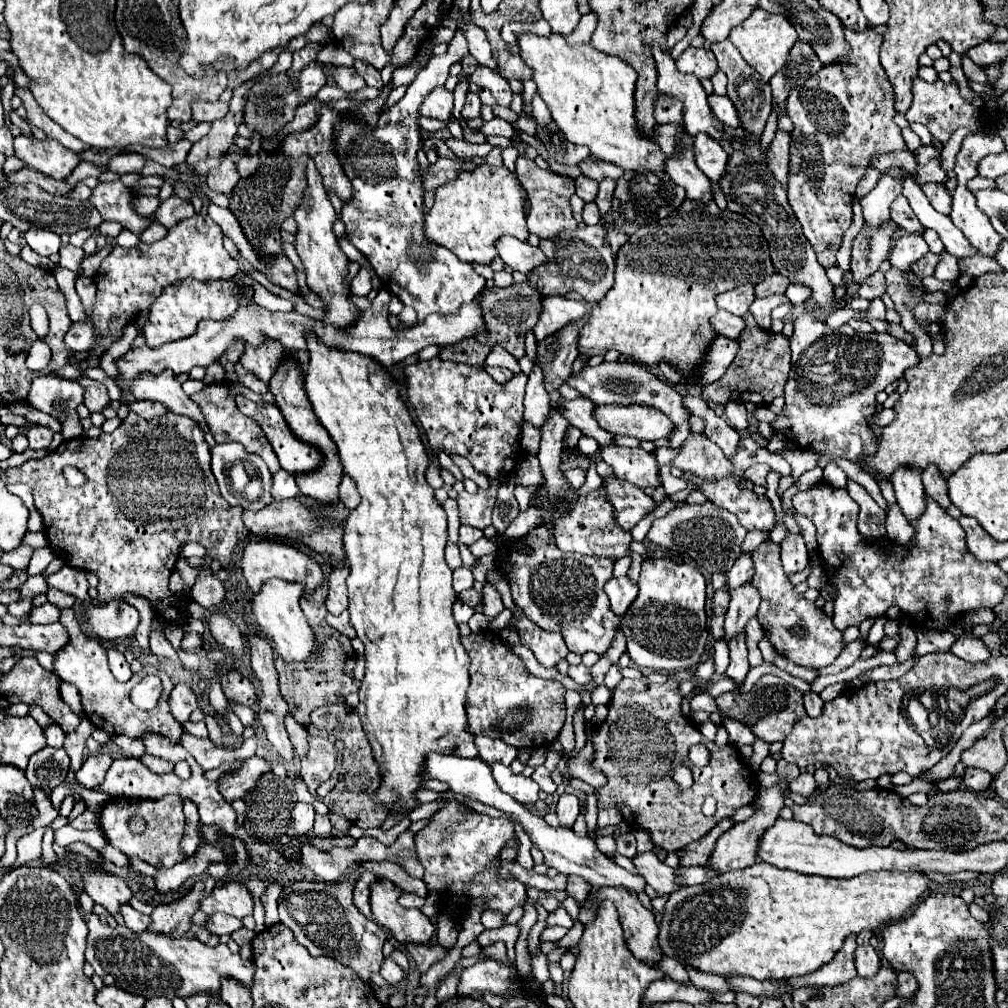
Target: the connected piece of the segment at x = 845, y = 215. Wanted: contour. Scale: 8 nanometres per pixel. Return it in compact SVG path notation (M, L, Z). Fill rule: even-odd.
M845 29L845 41L849 43L849 53L837 63L823 65L813 77L803 85L791 87L785 101L787 115L793 121L791 131L791 149L789 149L789 205L793 207L795 217L799 219L807 241L813 245L817 259L823 267L837 267L837 251L843 241L843 233L853 223L851 203L855 199L855 187L869 167L869 159L875 153L903 151L905 143L901 129L893 123L893 87L879 63L883 35L865 29L861 33Z

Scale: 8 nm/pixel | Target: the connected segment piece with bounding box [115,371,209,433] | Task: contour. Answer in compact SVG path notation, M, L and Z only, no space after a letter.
M173 371L141 375L141 379L133 379L133 383L121 383L121 379L115 379L115 385L121 389L123 395L131 395L133 399L161 401L169 411L195 419L203 433L209 431L201 407L197 407L197 403L193 403L191 397L181 389L181 383L175 379Z

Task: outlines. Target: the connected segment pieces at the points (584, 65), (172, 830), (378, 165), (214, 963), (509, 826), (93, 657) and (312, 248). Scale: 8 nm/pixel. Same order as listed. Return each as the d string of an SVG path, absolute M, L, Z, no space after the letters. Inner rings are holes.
M551 31L549 37L541 37L535 33L521 33L517 35L517 45L519 53L525 65L533 69L533 81L537 85L537 95L547 103L553 121L557 127L563 131L563 135L575 143L575 145L587 145L591 155L609 163L615 163L623 169L631 171L665 171L665 159L667 155L661 151L655 139L645 139L637 125L635 125L635 105L633 105L633 95L635 95L635 81L637 73L633 67L629 67L623 59L607 55L597 51L595 47L587 45L567 45L565 37L561 33Z
M165 795L165 799L113 799L101 809L101 829L105 831L105 837L109 843L125 853L127 857L139 857L151 865L163 865L171 867L171 847L179 845L183 837L185 827L185 815L183 815L183 801L177 795ZM131 815L141 815L147 821L147 829L141 835L135 835L129 831L127 823Z
M461 29L455 31L447 51L443 55L433 55L425 69L417 73L415 80L407 87L405 97L393 105L391 109L385 109L379 117L377 127L367 127L365 123L353 121L353 119L341 119L337 123L337 149L341 149L341 163L345 169L345 175L353 183L353 201L343 205L343 223L345 223L345 233L349 235L349 241L367 257L367 261L373 265L375 273L379 275L383 287L387 287L391 293L395 293L403 305L409 305L417 311L417 319L425 319L429 313L447 313L457 311L457 299L459 301L469 301L473 297L471 289L483 289L485 279L475 273L471 263L465 263L457 259L451 251L445 251L445 247L433 245L425 241L423 235L423 185L419 177L419 165L417 165L417 151L419 151L419 105L427 97L427 93L437 87L445 85L449 77L449 67L463 57L469 55L467 49L467 39Z
M81 911L89 935L87 935L87 963L95 969L95 975L103 979L105 985L121 987L123 991L129 991L133 995L141 995L145 999L165 995L167 999L173 997L189 997L193 993L207 993L207 991L219 991L221 977L229 975L237 981L251 985L255 963L245 961L239 955L231 953L231 949L223 943L217 947L207 947L195 937L171 937L171 935L159 935L153 931L143 931L141 935L129 931L123 925L107 925L101 921L99 915Z
M457 801L447 803L437 815L431 817L433 821L417 831L415 845L419 861L425 867L423 881L427 883L429 891L449 891L459 893L465 903L485 897L485 909L495 909L501 913L509 913L513 907L523 907L527 899L525 885L515 879L497 879L499 871L499 851L505 847L509 839L513 839L513 821L507 819L491 819L487 815L473 813L467 805Z
M61 609L61 625L69 631L69 645L65 645L61 651L57 651L53 655L53 669L55 673L61 677L61 681L67 681L71 685L75 685L79 689L79 695L81 695L81 705L83 705L83 711L85 715L89 717L91 723L95 723L95 727L101 727L105 729L107 733L111 735L129 735L133 739L139 739L143 733L159 733L159 735L165 735L169 737L171 741L179 741L181 733L183 733L183 727L181 723L177 723L169 711L169 693L173 689L173 681L159 669L151 667L151 665L145 665L141 673L137 673L133 677L133 681L129 683L119 683L115 681L113 673L109 671L109 665L107 665L107 653L105 649L101 647L99 639L93 639L93 637L87 637L83 633L83 627L81 627L81 619L79 615L73 611L73 609ZM145 675L157 675L161 681L163 681L163 695L159 699L159 705L153 709L153 711L143 711L143 709L137 709L131 701L129 701L129 691L133 689L133 685L145 677Z
M313 163L307 165L307 181L309 187L305 191L305 199L299 205L299 209L295 211L295 221L297 221L297 253L305 265L305 275L307 275L307 285L309 289L313 289L315 293L319 293L319 297L327 303L325 307L325 319L323 325L335 325L335 327L347 327L353 325L361 311L347 299L349 293L349 285L345 285L345 275L347 275L347 265L349 259L345 257L345 253L339 249L337 243L337 235L333 233L333 223L335 223L335 209L323 189L321 183L321 175L315 169Z

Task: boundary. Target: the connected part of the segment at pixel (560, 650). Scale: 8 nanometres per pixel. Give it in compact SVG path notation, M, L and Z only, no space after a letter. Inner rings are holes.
M513 615L513 623L515 623L515 633L519 635L521 643L535 653L537 661L543 667L547 667L547 669L555 667L561 659L567 657L569 649L559 633L543 631L539 627L535 627L527 617L521 619L521 617Z

